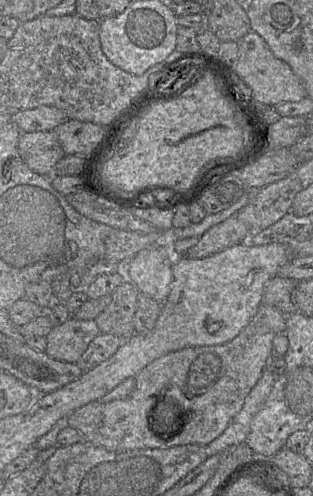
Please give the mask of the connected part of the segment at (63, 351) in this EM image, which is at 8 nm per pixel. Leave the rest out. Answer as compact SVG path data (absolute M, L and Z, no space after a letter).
M71 316L61 325L54 326L46 336L45 353L54 360L77 363L99 333L94 320L78 320Z

